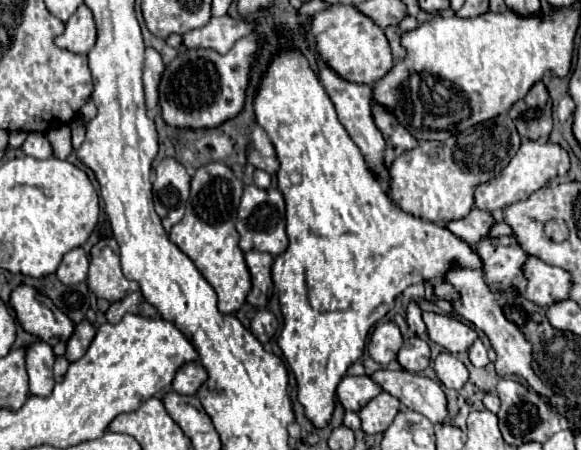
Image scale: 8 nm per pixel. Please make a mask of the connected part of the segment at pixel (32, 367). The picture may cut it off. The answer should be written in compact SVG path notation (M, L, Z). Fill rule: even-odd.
M32 342L26 350L26 370L30 376L30 394L32 396L50 396L50 390L54 388L54 376L52 376L52 364L54 354L52 346L46 342Z

